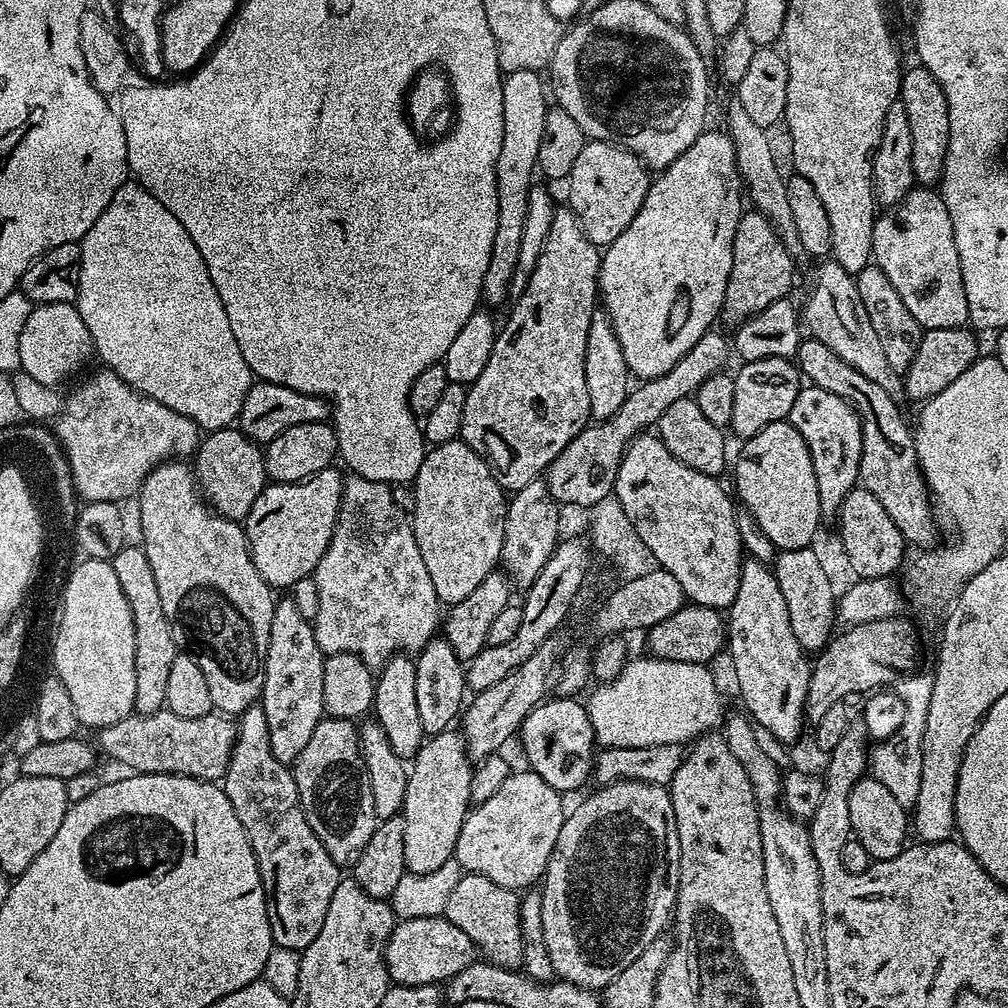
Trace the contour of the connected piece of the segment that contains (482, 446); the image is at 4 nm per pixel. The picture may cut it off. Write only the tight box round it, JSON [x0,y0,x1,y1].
[460,207,601,493]

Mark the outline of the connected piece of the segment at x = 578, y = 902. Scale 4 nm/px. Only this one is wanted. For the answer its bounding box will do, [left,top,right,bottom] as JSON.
[539,780,680,990]

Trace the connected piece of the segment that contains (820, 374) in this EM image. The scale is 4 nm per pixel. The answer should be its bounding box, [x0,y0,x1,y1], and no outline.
[795,338,936,546]

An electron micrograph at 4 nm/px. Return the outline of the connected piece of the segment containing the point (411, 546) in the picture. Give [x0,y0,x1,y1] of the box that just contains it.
[312,474,442,670]

